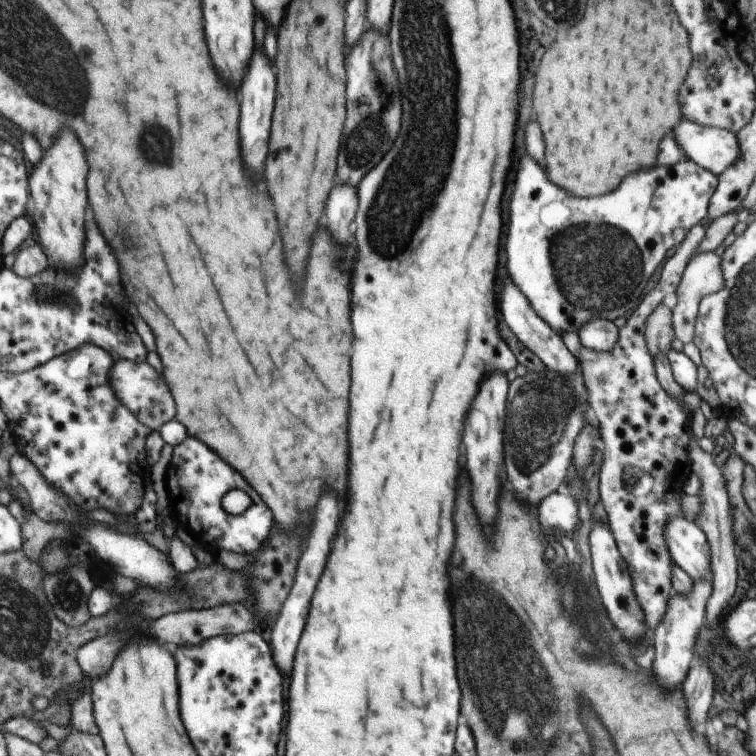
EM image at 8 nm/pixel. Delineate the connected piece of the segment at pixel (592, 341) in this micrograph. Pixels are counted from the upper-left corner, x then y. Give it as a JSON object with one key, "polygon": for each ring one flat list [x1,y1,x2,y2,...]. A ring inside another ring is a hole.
{"polygon":[[595,318,583,324,578,332,582,346,609,351,618,340,619,328,614,321]]}

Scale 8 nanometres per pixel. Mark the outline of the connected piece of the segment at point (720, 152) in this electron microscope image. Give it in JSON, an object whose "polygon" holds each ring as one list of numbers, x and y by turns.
{"polygon":[[682,120,674,128,674,138,686,159,713,172,716,176,733,165,739,155,736,135,726,129]]}

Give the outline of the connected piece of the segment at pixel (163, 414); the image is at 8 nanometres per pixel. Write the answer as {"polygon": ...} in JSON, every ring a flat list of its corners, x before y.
{"polygon":[[128,359,116,361,113,368,109,370,109,385,113,387,117,398,153,431,160,431,161,426,174,420,177,415,172,394,166,386,164,378,148,364,137,363]]}

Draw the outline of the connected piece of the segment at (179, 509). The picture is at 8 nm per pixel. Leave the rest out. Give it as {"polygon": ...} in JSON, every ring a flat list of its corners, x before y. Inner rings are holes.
{"polygon":[[187,437,173,447,172,461,167,472,168,490,172,494,169,495,170,506,176,518,186,526,190,536,202,548,214,546,218,550,230,550,247,556,254,550,260,550,272,530,274,518,256,490,200,440],[236,488,244,490,252,498,252,506,244,514,234,516,222,508,221,502,227,492]]}

